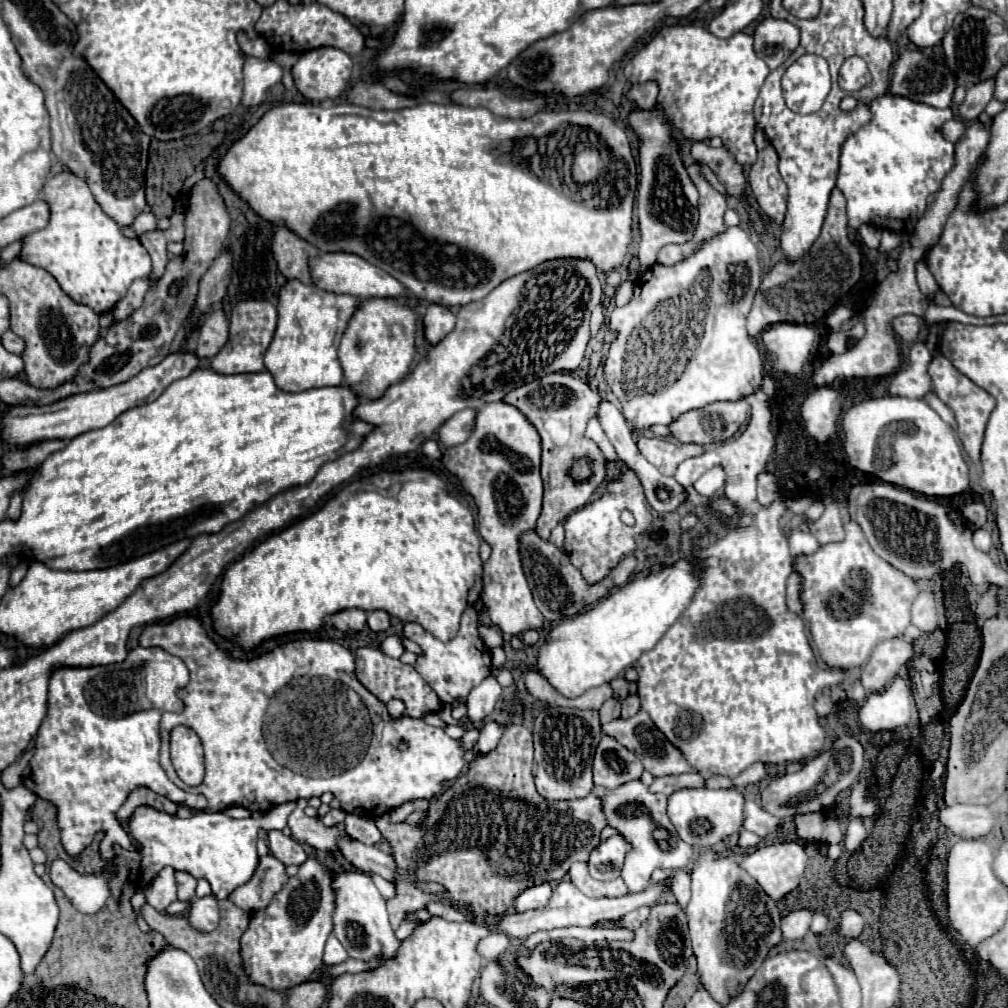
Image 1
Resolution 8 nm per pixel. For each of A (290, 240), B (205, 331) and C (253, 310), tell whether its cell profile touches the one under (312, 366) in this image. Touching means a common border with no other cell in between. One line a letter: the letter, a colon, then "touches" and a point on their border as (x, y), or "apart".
A: touches (298, 280)
B: apart
C: touches (272, 337)

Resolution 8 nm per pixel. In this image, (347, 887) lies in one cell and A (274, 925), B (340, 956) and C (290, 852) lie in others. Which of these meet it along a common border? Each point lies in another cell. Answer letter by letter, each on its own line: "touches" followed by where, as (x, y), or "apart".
A: touches (333, 899)
B: touches (341, 944)
C: apart

